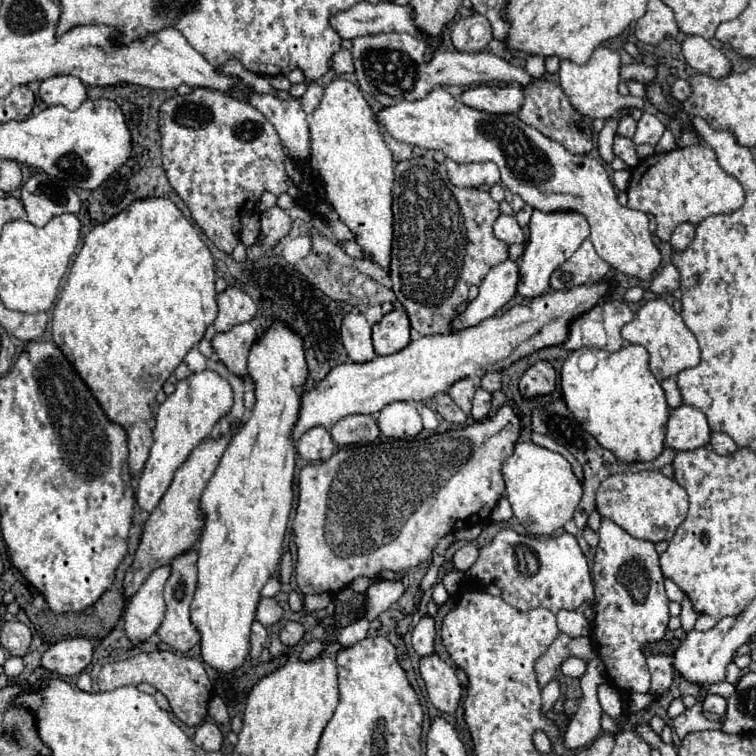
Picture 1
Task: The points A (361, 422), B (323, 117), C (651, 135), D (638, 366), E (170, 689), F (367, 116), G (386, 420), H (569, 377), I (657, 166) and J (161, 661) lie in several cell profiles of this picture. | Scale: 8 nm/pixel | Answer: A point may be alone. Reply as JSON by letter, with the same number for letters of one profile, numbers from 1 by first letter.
{"A":1,"B":2,"C":3,"D":4,"E":5,"F":2,"G":6,"H":4,"I":7,"J":5}

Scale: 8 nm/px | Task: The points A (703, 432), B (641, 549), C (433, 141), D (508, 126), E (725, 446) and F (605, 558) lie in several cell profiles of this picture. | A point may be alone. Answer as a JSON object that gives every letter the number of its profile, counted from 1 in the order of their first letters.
{"A":1,"B":2,"C":3,"D":3,"E":4,"F":2}

